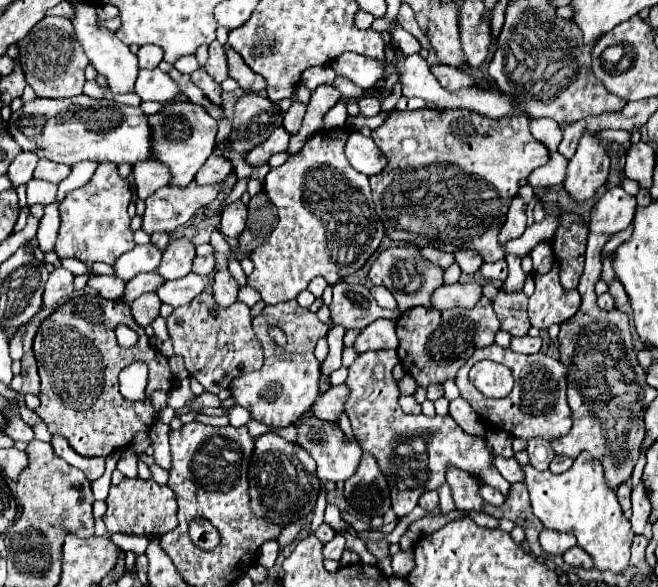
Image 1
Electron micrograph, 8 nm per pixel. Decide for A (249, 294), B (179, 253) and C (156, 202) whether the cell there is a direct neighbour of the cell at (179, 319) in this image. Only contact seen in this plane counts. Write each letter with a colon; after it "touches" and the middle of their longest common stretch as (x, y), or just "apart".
A: touches (244, 302)
B: apart
C: apart

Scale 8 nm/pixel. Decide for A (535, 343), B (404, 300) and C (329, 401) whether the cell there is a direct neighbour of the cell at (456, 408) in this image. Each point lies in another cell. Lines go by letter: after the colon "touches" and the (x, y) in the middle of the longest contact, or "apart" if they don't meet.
A: apart
B: apart
C: apart

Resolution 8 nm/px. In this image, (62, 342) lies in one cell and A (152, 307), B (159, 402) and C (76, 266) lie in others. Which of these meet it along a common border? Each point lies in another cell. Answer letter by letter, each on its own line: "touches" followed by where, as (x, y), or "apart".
A: touches (134, 318)
B: touches (151, 402)
C: apart

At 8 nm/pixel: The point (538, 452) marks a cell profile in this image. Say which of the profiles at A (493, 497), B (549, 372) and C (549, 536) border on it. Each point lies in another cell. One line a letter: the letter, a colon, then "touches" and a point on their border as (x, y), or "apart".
A: apart
B: touches (539, 438)
C: apart

